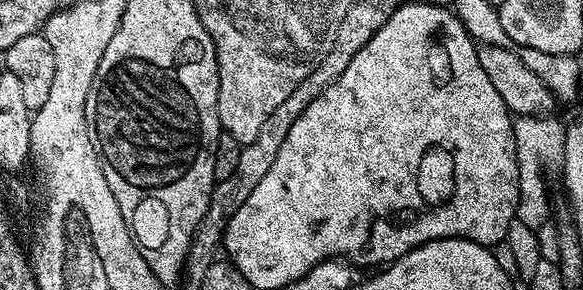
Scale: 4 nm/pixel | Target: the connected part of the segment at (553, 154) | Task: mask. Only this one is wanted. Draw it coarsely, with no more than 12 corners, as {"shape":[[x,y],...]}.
{"shape":[[550,115],[514,120],[518,222],[553,215],[547,174],[563,165],[566,126]]}

